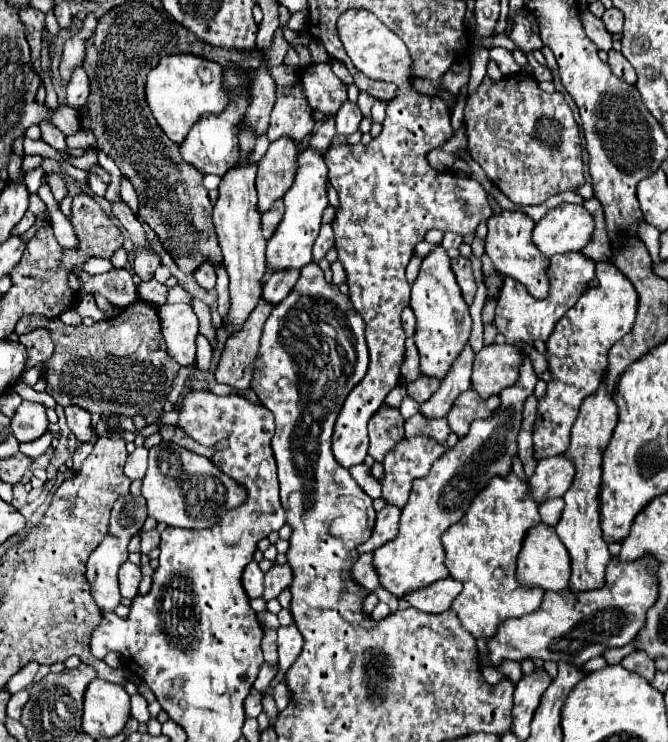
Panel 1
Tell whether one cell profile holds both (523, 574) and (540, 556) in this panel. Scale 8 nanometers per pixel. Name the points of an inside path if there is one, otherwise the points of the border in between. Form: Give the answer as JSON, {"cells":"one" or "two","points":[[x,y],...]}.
{"cells":"one","points":[[527,574]]}

